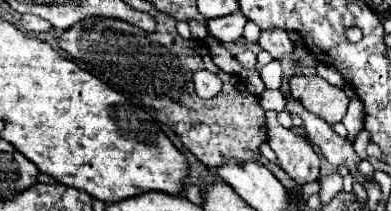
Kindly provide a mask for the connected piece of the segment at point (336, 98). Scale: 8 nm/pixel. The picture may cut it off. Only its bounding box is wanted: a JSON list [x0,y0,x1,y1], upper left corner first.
[289,75,349,125]

